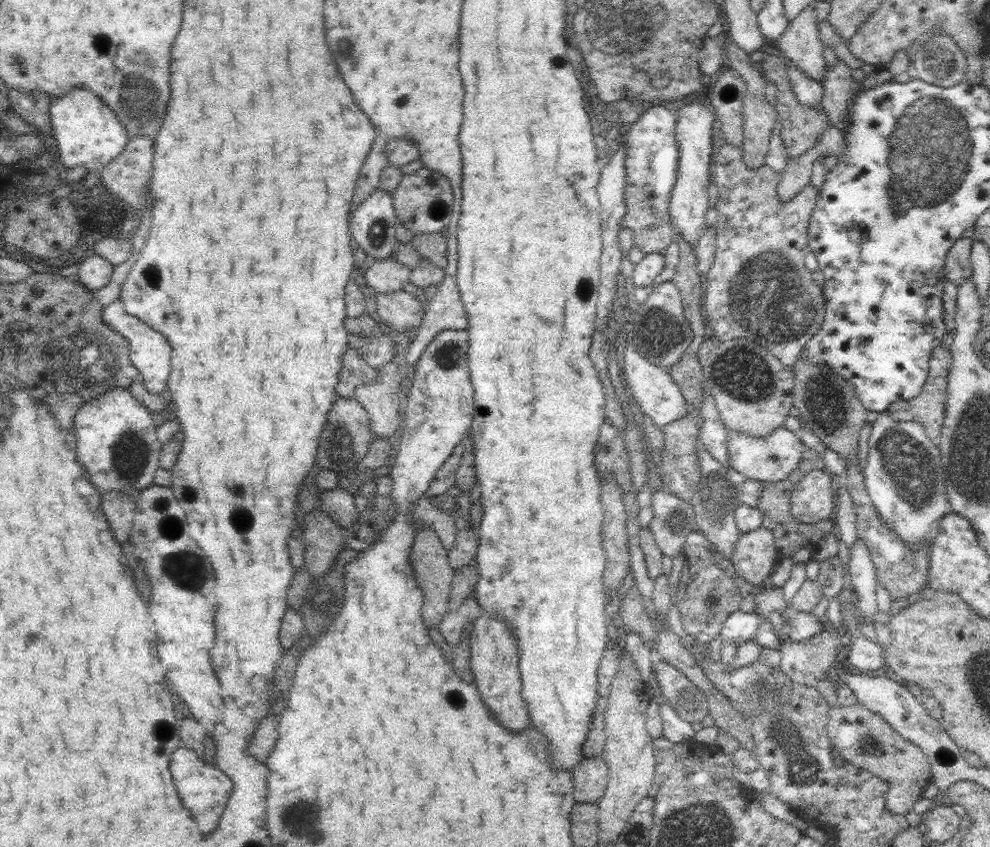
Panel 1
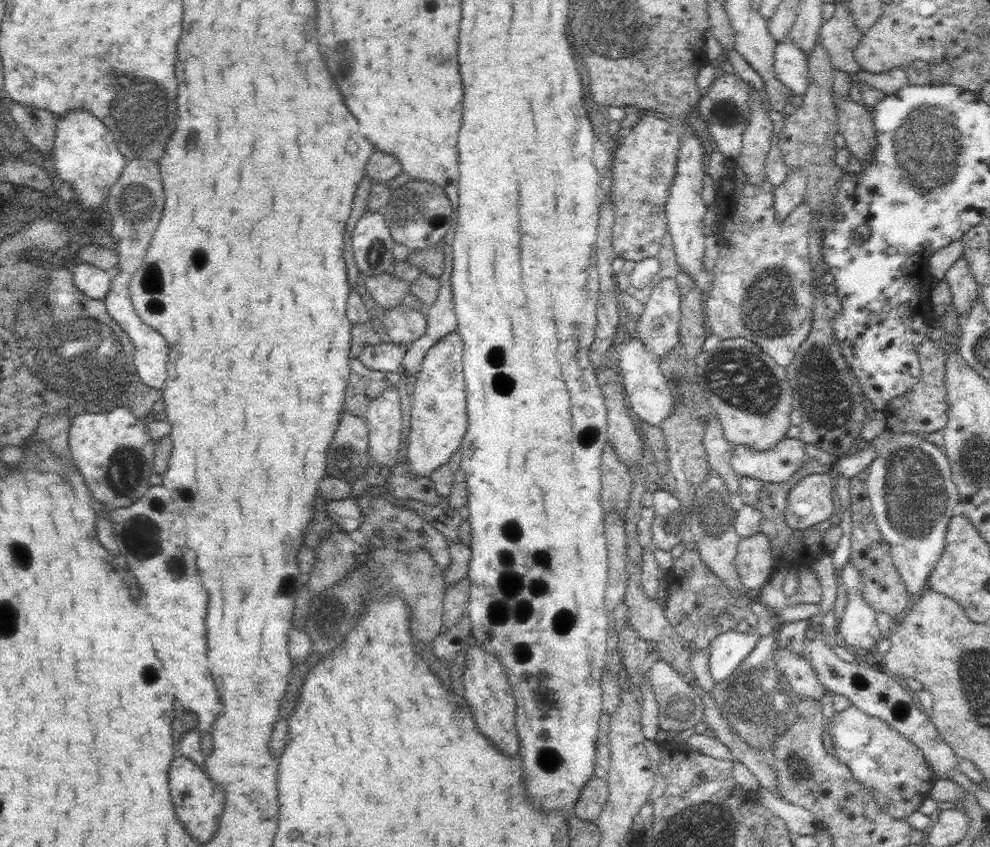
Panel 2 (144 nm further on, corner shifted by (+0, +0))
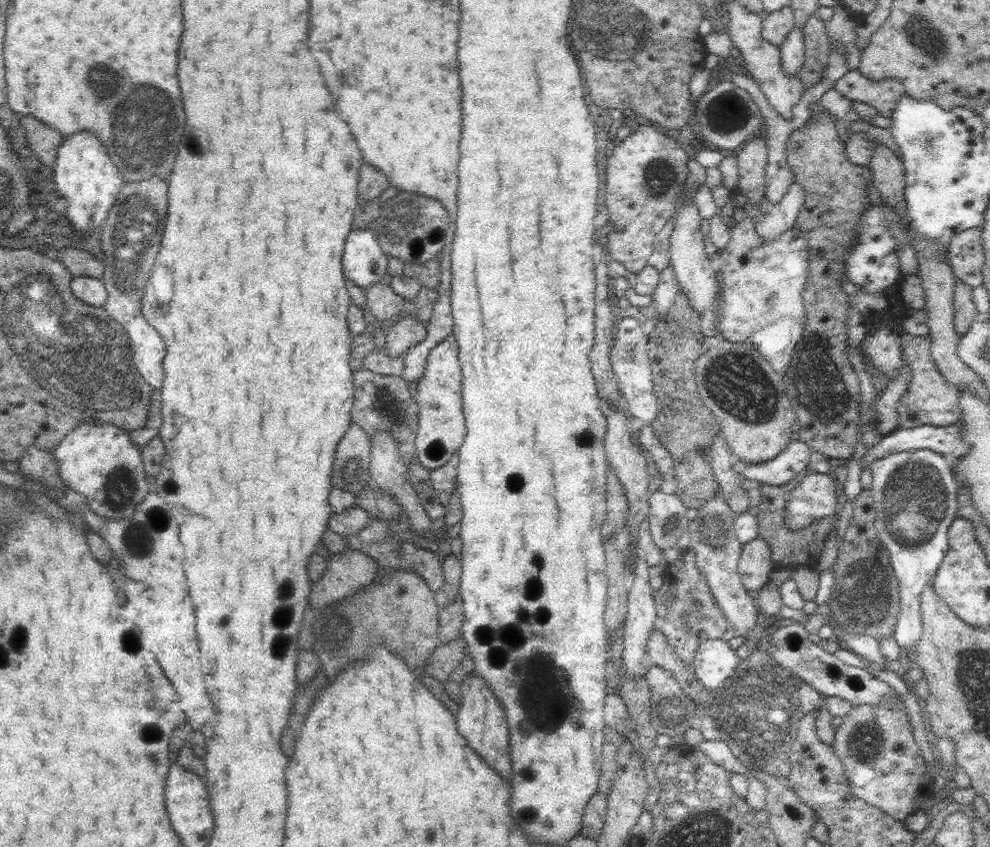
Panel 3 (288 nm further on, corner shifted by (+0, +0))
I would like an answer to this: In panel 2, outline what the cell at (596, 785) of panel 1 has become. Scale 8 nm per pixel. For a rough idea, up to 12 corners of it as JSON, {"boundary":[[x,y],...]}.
{"boundary":[[593,778],[575,800],[577,818],[597,822],[609,798],[607,782]]}

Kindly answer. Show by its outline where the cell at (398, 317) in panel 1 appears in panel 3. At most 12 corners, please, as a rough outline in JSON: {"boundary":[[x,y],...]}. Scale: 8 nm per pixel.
{"boundary":[[415,314],[385,330],[385,352],[405,356],[427,336]]}

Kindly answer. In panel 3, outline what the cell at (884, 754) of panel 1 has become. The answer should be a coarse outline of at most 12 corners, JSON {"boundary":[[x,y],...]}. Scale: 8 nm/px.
{"boundary":[[853,706],[831,744],[851,794],[899,822],[933,778],[903,710]]}

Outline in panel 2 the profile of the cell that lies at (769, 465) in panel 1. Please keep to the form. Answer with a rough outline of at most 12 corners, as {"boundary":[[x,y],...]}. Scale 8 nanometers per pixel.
{"boundary":[[783,438],[767,452],[737,444],[739,476],[781,484],[805,464],[801,438]]}

